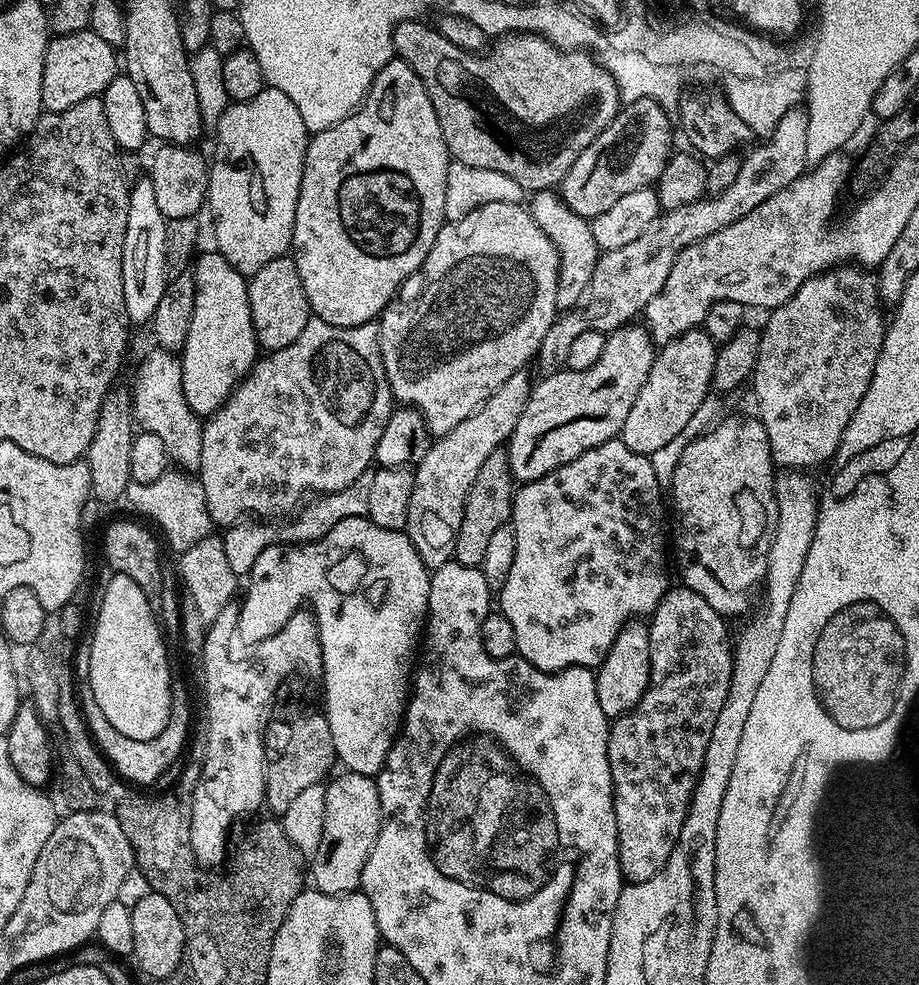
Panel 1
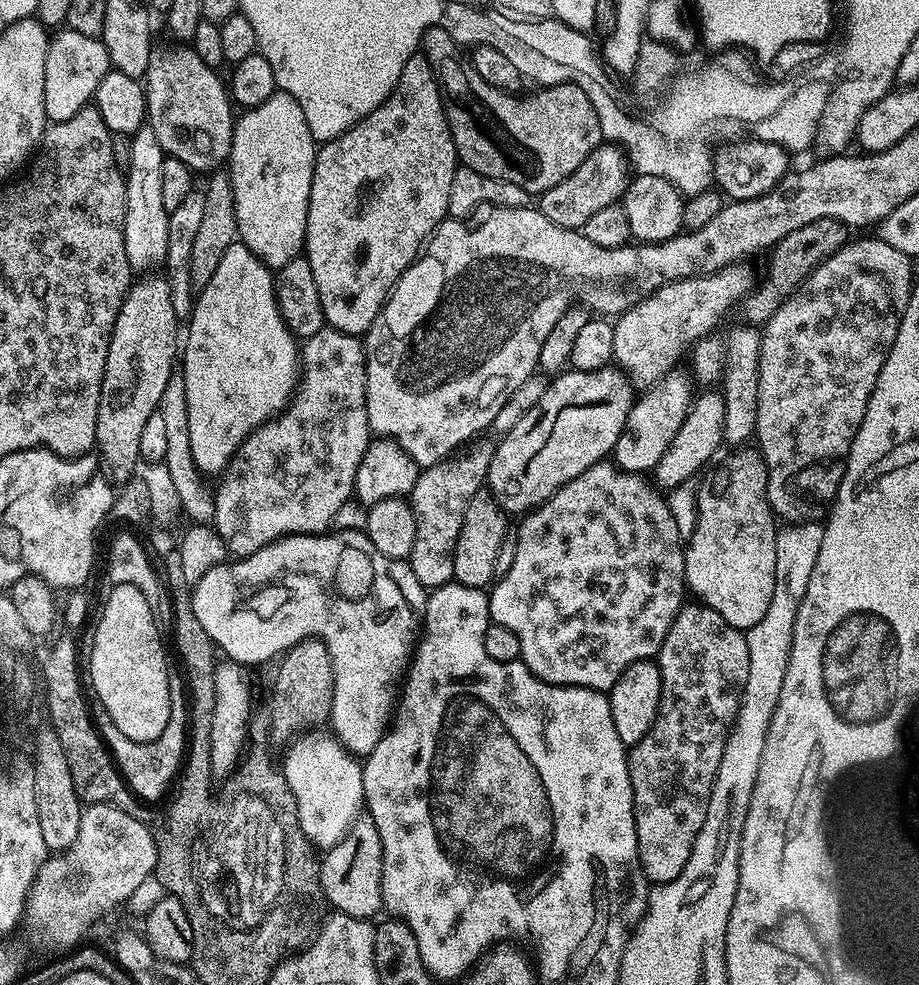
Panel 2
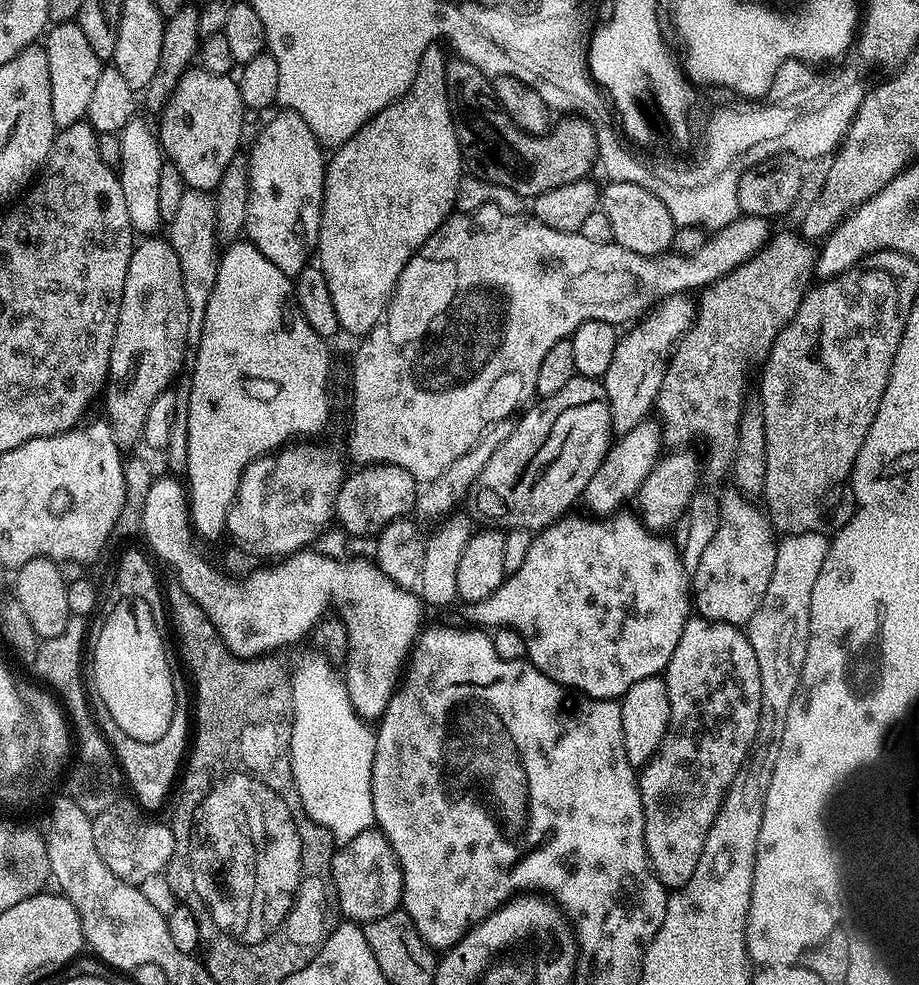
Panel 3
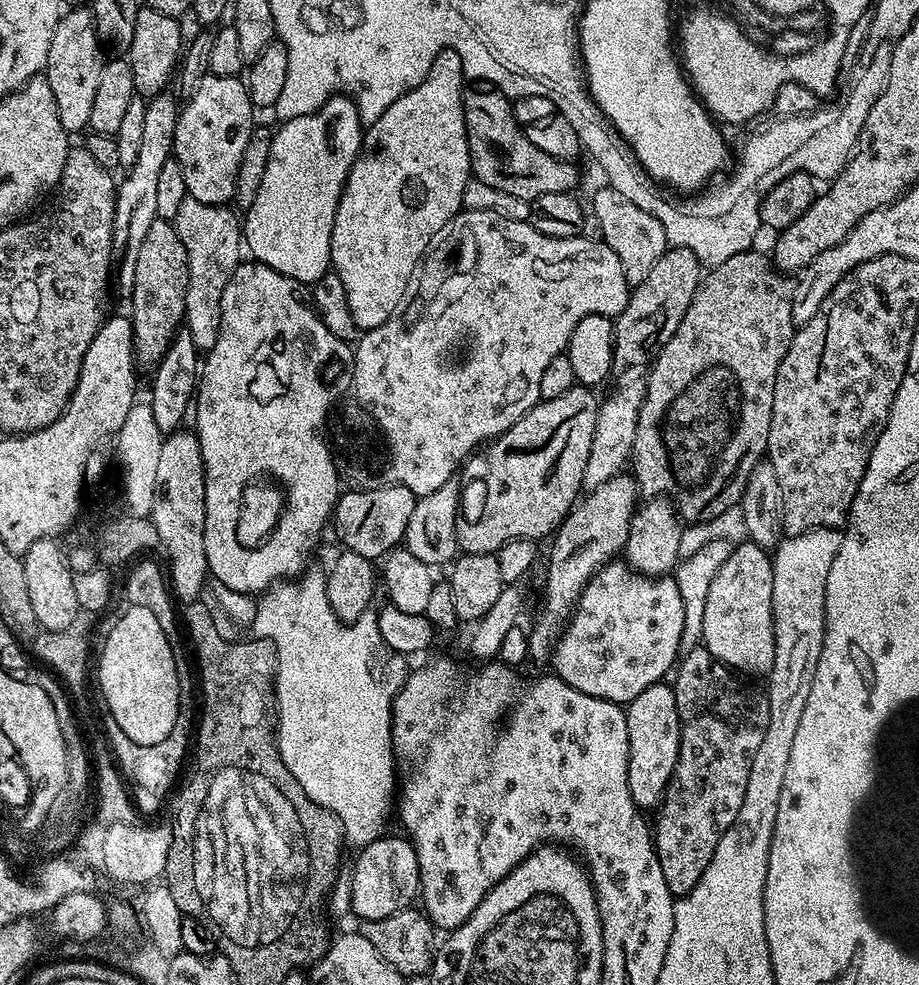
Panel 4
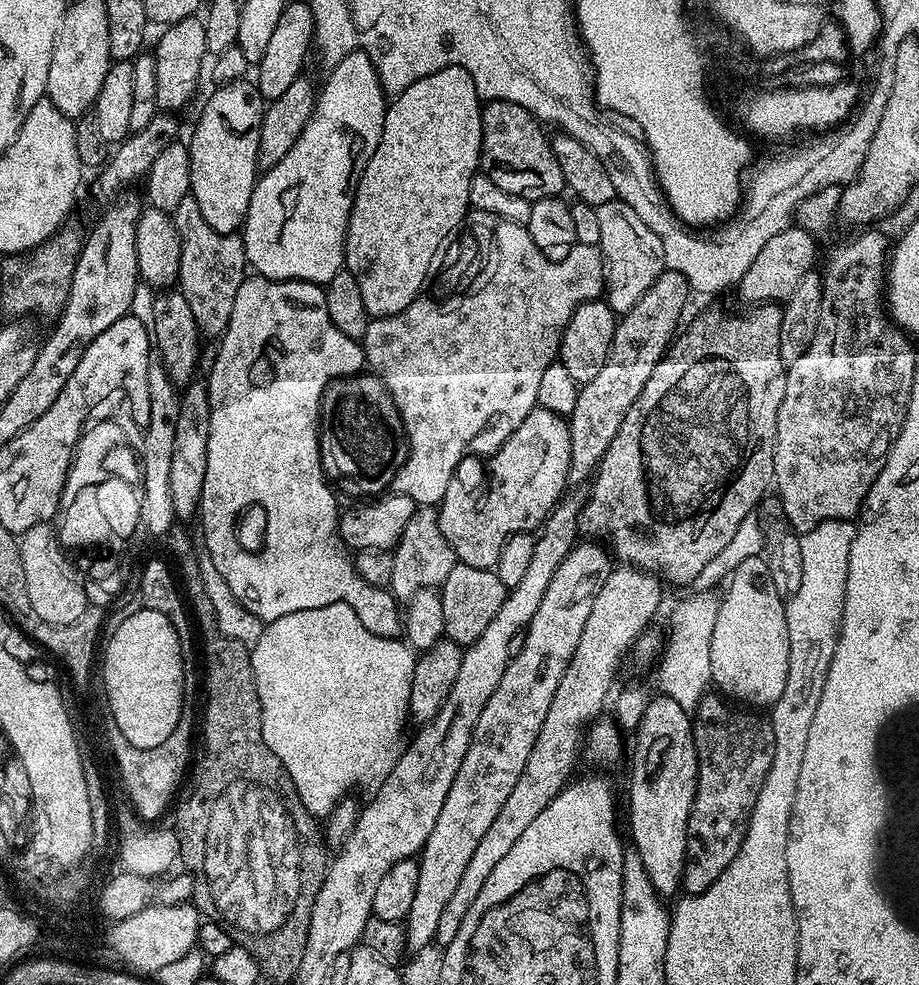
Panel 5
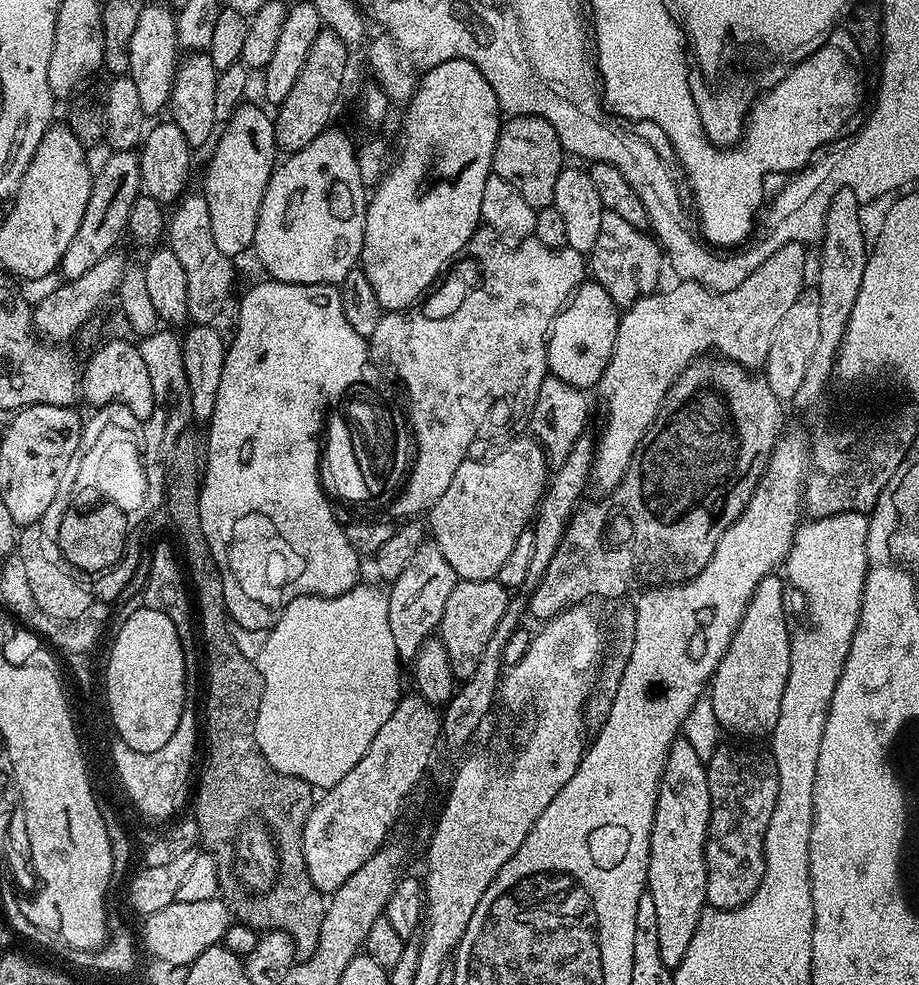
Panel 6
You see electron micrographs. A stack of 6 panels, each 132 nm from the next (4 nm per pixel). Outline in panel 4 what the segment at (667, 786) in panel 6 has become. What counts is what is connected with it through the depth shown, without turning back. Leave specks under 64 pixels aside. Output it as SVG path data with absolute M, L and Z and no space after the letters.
M651 684L626 706L628 731L628 785L637 808L652 810L664 799L664 791L674 774L680 745L680 715L673 685Z

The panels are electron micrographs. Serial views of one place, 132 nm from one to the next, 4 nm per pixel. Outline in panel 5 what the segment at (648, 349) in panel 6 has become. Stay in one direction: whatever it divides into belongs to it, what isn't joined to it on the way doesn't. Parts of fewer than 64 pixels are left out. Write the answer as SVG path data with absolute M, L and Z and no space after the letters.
M790 226L774 234L774 238L770 238L770 242L762 246L758 258L750 262L750 270L746 270L739 282L738 291L745 300L745 305L787 302L794 290L798 290L798 282L802 282L802 278L806 278L806 274L817 267L816 240L817 237L813 233L799 226Z

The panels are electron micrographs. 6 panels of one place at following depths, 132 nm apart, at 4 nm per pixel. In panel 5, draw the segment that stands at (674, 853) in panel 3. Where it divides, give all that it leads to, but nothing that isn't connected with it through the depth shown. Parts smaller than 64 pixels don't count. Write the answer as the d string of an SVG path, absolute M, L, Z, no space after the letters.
M706 694L694 709L692 737L698 758L696 771L696 793L694 806L690 810L688 823L688 841L686 842L686 862L684 863L683 891L689 896L702 894L734 862L740 853L744 835L748 829L748 819L754 810L754 802L758 798L758 790L762 790L762 782L770 770L770 762L774 758L774 730L771 719L764 720L752 710L741 710L733 706L727 699L719 695Z

